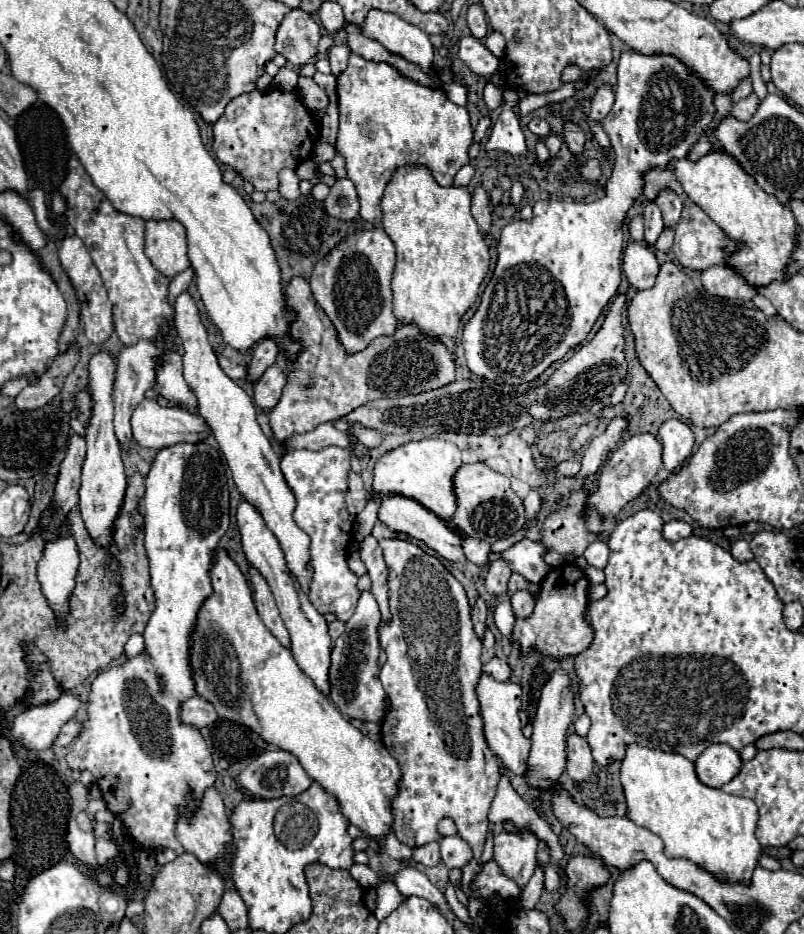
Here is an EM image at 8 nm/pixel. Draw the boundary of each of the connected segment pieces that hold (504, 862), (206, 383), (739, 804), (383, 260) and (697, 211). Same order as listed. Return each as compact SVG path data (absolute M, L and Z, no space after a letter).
M530 829L504 831L494 837L494 861L520 887L526 887L536 869L538 837Z
M188 291L180 293L174 303L174 325L178 329L182 347L184 347L184 379L192 387L192 391L198 397L200 415L210 425L226 461L232 471L234 483L244 499L248 499L256 509L260 509L268 529L278 537L282 551L286 553L288 569L290 573L302 583L302 589L308 591L308 583L312 577L312 569L308 565L308 545L310 537L298 529L298 525L292 519L296 499L294 493L288 489L284 475L280 471L280 457L272 449L270 441L262 433L258 421L256 421L256 409L248 393L238 387L218 365L218 357L208 341L206 327L200 321L198 307L194 299L188 295Z
M628 745L620 769L628 803L628 819L650 829L664 841L666 857L682 857L722 881L750 885L762 847L756 839L758 809L752 799L728 795L698 781L694 763L676 753Z
M364 229L342 239L312 271L310 287L314 287L314 299L336 325L348 353L362 351L372 339L396 331L398 319L392 313L390 289L394 257L394 243L384 229Z
M688 203L682 209L682 217L676 223L674 235L674 255L682 267L692 271L704 271L712 265L724 265L726 259L736 253L738 243L732 241L696 203Z

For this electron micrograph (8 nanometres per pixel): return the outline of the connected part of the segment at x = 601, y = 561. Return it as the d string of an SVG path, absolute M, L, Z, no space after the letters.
M594 541L588 545L588 549L584 551L584 557L590 565L604 569L608 563L608 545L604 541Z

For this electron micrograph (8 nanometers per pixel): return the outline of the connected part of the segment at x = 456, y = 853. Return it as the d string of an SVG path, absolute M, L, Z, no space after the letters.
M450 835L440 841L440 851L442 851L442 861L452 869L464 867L472 859L472 849L460 835Z

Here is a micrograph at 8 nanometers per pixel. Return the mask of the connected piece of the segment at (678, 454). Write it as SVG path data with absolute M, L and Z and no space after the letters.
M668 419L662 423L658 437L664 445L664 467L668 471L678 469L692 455L694 433L688 423L680 419Z

